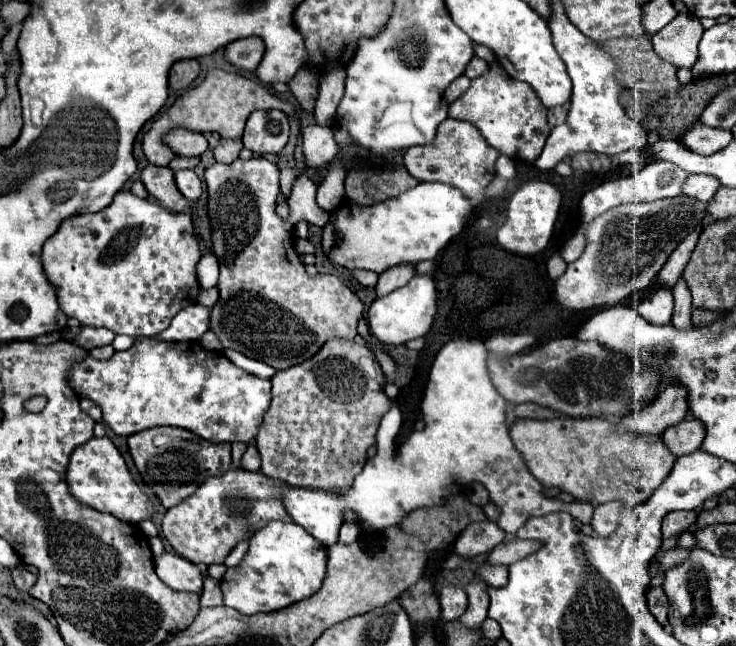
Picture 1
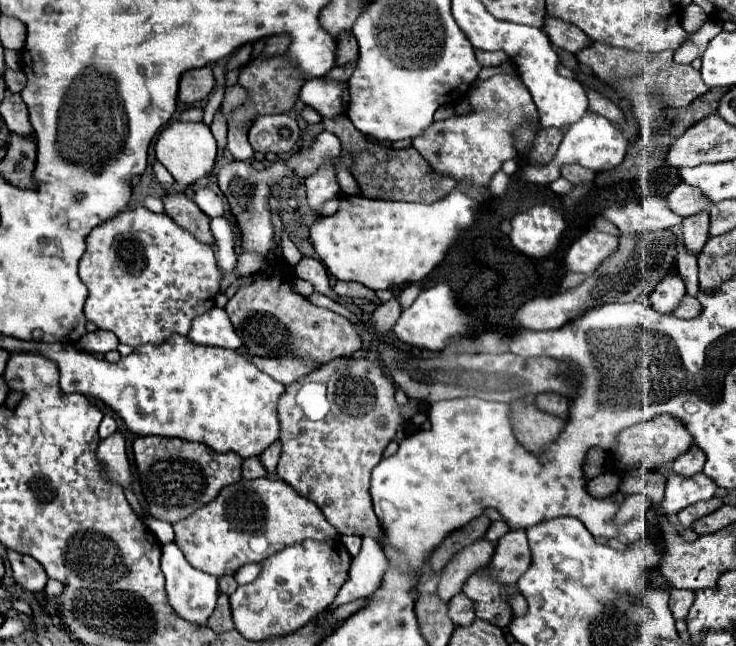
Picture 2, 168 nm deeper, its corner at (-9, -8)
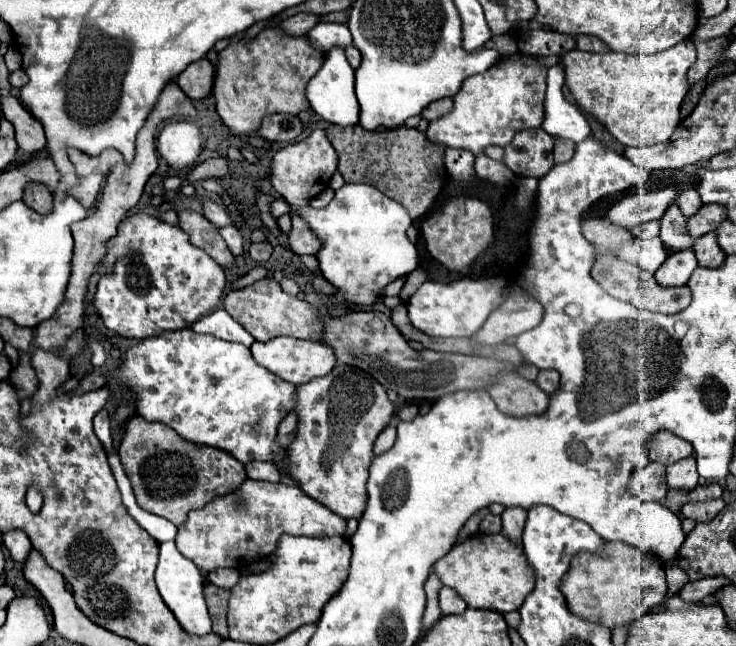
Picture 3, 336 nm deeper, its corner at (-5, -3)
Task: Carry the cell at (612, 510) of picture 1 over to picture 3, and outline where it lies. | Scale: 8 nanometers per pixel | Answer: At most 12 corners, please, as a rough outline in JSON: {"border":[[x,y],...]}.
{"border":[[665,466],[635,470],[629,490],[641,500],[663,500]]}

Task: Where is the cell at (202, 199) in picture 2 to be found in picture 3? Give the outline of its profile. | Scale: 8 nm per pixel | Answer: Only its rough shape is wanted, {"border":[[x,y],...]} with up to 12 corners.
{"border":[[211,200],[203,204],[203,216],[217,228],[229,226],[229,216]]}

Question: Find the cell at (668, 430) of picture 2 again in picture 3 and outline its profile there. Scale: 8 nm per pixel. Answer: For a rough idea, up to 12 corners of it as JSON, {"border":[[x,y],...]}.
{"border":[[661,432],[649,444],[653,462],[669,466],[693,456],[693,446]]}

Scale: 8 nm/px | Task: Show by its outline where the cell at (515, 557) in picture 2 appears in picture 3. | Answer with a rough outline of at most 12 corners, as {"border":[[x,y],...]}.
{"border":[[505,508],[503,534],[521,542],[527,510]]}

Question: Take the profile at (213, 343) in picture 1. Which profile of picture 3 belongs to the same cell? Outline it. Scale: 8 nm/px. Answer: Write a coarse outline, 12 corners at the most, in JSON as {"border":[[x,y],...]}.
{"border":[[279,336],[253,358],[295,386],[329,374],[329,346]]}

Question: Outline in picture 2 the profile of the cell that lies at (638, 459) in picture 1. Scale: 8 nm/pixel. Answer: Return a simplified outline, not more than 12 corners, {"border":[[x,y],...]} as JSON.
{"border":[[511,403],[517,441],[543,455],[565,421],[535,405]]}

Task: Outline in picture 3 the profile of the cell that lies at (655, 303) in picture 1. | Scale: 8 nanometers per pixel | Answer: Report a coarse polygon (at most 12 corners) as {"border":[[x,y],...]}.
{"border":[[691,248],[671,252],[655,278],[665,286],[687,284],[697,268]]}

